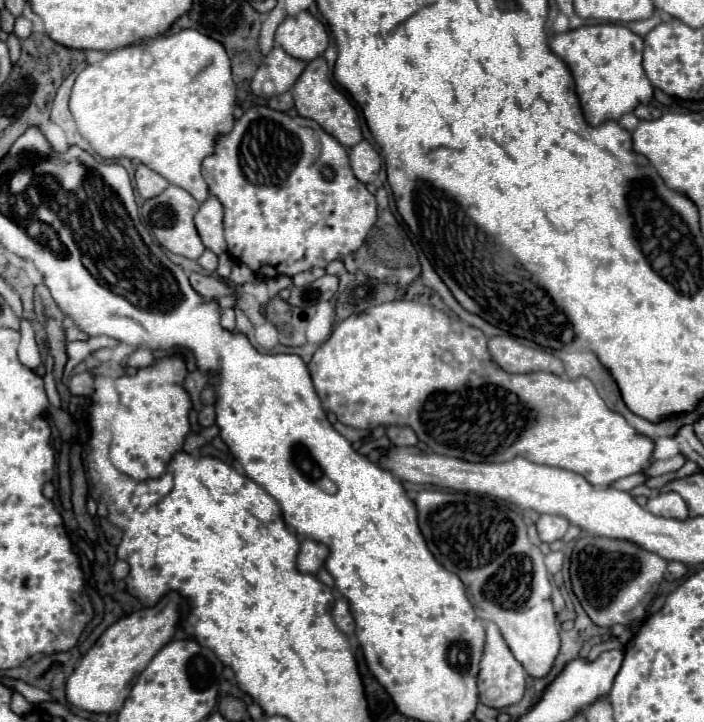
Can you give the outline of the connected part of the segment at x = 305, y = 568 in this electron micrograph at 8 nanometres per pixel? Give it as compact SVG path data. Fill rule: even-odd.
M304 539L302 545L300 545L300 553L298 553L298 559L296 559L296 567L302 571L302 573L316 573L324 561L328 557L328 547L326 545L320 545L318 541L312 541L312 539Z

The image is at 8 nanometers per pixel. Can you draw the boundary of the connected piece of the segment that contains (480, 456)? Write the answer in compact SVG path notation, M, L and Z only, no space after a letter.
M390 301L390 303L370 307L360 315L350 315L348 319L344 319L338 325L338 329L332 331L330 339L316 349L316 353L312 355L312 361L308 363L308 369L310 369L310 375L312 375L314 389L316 389L318 397L322 399L324 409L330 409L338 417L340 423L356 427L356 429L374 429L378 425L384 425L384 427L388 427L388 425L408 425L416 431L416 435L422 443L426 443L434 453L440 453L440 455L460 457L460 459L466 459L466 461L488 461L488 463L510 461L512 457L520 455L520 457L524 457L532 463L552 465L552 467L560 467L560 469L580 473L588 481L592 481L592 485L596 485L596 487L608 487L616 479L622 479L622 477L628 477L628 475L634 475L634 473L642 473L644 469L650 467L654 441L650 437L644 437L644 435L636 433L620 413L608 409L604 399L598 395L598 391L596 391L596 387L592 385L590 379L586 379L586 377L562 379L554 373L544 373L544 371L526 373L526 375L510 375L492 361L486 343L488 343L488 339L480 329L476 329L476 327L472 327L472 325L460 321L460 319L452 319L452 317L444 315L442 311L430 307L430 305L420 305L420 303L414 303L414 301Z

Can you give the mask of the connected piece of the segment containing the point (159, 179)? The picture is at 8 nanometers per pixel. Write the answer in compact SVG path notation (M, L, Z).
M140 165L136 169L136 189L142 199L152 199L152 197L160 195L168 185L170 183L162 175L148 169L146 165Z

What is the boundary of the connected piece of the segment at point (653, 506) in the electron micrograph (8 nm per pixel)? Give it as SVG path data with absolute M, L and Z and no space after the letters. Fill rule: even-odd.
M658 493L652 495L646 503L646 509L660 517L674 517L674 519L686 519L688 517L688 505L678 493Z

